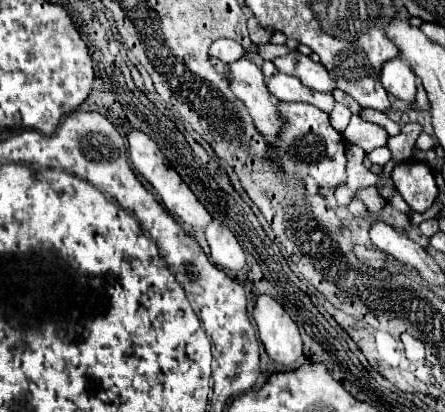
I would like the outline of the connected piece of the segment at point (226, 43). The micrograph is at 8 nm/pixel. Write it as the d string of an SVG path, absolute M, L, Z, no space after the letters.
M218 38L210 46L210 58L218 58L222 62L234 62L244 54L246 54L246 50L238 42L228 40L228 38Z

